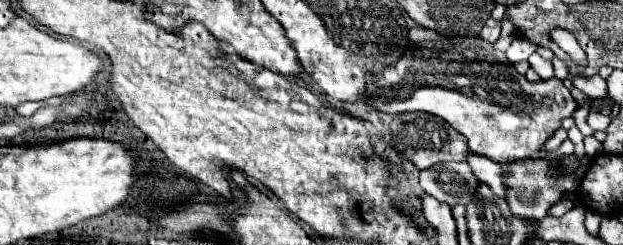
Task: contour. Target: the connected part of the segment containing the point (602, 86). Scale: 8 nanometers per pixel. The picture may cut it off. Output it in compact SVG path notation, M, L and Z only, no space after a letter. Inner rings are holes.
M595 74L591 78L577 78L577 76L573 76L571 82L581 92L587 92L587 96L593 96L593 98L601 98L607 92L607 82L599 74Z

